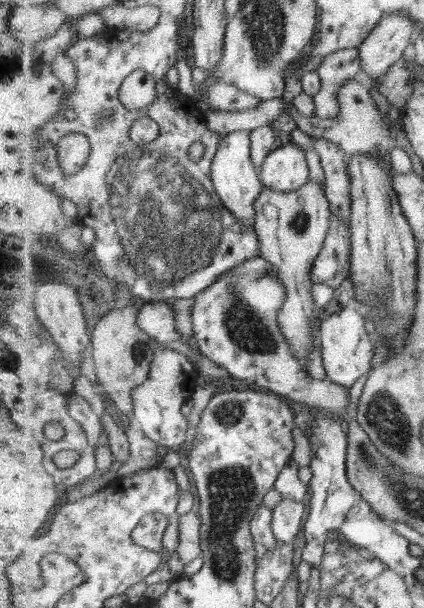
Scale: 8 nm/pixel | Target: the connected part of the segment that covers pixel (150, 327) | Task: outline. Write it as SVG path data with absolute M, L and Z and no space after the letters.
M149 302L141 303L138 325L156 341L181 341L183 337L177 326L176 312L172 303Z

